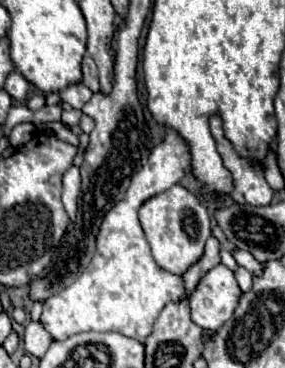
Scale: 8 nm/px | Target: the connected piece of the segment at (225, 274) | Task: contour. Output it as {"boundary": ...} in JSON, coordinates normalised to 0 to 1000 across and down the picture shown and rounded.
{"boundary":[[[761,720],[740,731],[691,774],[684,796],[663,802],[670,823],[670,867],[719,894],[768,894],[811,856],[839,823],[839,785],[825,747],[789,720]]]}

